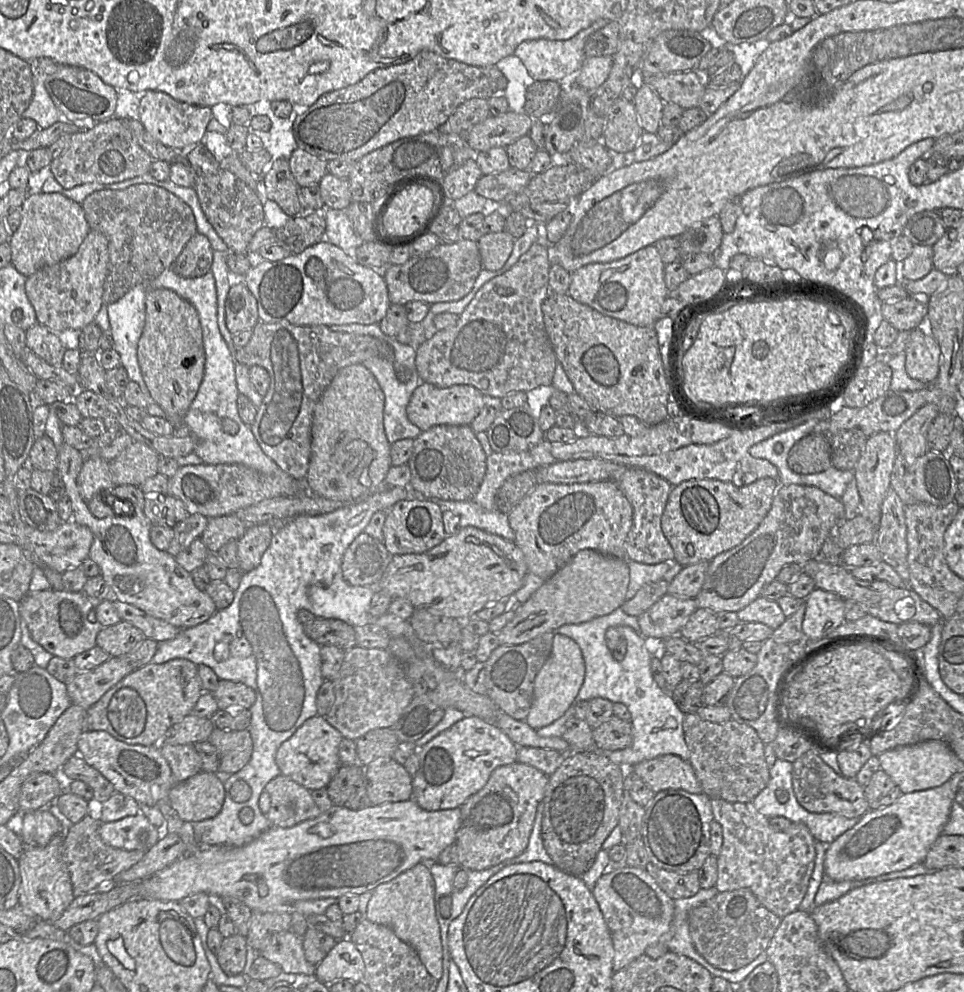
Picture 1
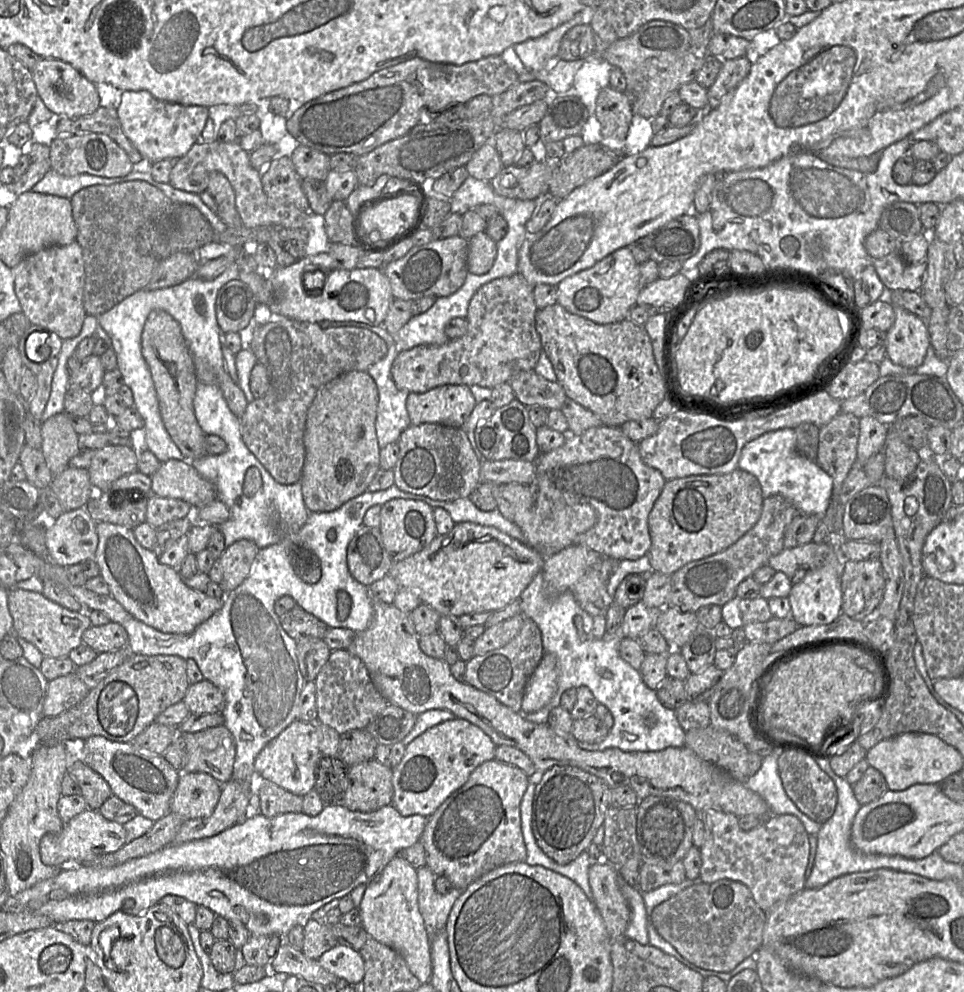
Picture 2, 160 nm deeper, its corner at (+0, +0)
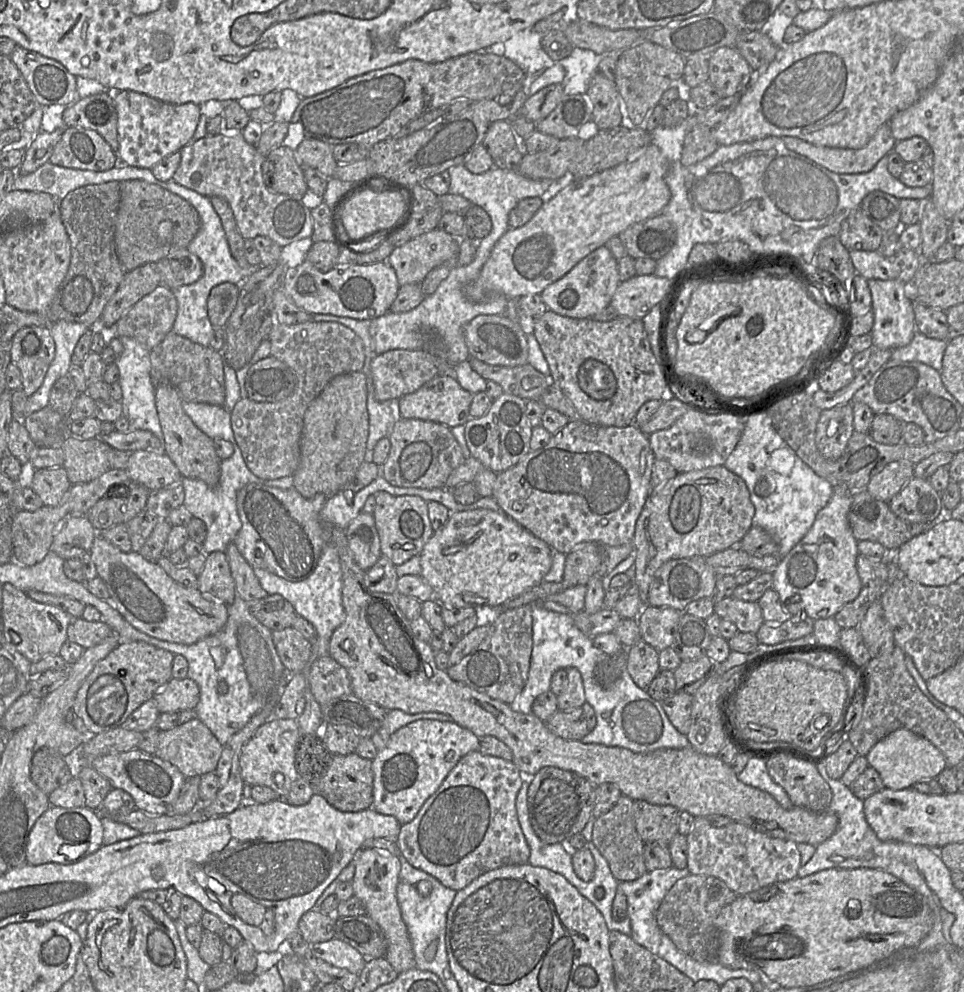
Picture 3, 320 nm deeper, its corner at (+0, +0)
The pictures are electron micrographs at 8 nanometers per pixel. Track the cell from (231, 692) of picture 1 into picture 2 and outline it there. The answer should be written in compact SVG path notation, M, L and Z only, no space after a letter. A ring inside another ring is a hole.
M207 679L190 684L182 701L190 714L222 713L225 707L223 692Z

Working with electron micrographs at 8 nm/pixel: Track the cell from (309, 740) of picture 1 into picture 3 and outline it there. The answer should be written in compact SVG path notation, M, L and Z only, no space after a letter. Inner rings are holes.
M271 718L260 726L242 749L240 768L245 784L268 786L285 799L293 782L299 777L295 767L295 752L301 736L296 719Z

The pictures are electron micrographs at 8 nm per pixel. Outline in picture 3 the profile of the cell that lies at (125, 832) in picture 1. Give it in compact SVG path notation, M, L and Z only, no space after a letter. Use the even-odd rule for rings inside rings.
M50 806L32 827L26 847L30 865L46 863L69 864L97 851L103 845L103 825L100 812L87 808Z

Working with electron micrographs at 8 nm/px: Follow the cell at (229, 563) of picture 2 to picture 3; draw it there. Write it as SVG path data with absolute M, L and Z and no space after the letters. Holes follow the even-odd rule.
M213 552L206 556L204 569L198 575L197 589L228 606L234 602L235 580L225 552Z

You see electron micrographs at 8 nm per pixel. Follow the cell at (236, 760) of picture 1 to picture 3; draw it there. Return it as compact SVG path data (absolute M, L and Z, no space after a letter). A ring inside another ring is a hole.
M195 718L173 729L161 730L158 747L154 755L170 762L186 778L189 778L215 772L222 750L223 745L212 731L201 720Z

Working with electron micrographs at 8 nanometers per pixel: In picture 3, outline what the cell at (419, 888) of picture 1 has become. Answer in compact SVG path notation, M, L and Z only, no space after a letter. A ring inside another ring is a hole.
M362 848L354 859L355 875L352 879L354 895L366 906L366 914L382 929L386 941L385 958L398 972L405 972L416 967L415 955L407 926L402 918L397 899L397 885L400 882L401 863L398 857L387 850Z

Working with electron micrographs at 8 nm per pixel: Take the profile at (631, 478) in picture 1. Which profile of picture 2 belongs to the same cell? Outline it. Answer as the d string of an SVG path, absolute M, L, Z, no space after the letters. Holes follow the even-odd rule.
M600 425L579 435L567 434L563 445L539 453L534 463L535 477L530 485L537 494L568 505L587 503L596 511L597 519L594 526L580 534L574 544L584 545L616 561L637 560L648 553L651 547L648 516L662 492L666 479L659 470L643 462L638 443L629 439L620 427Z

